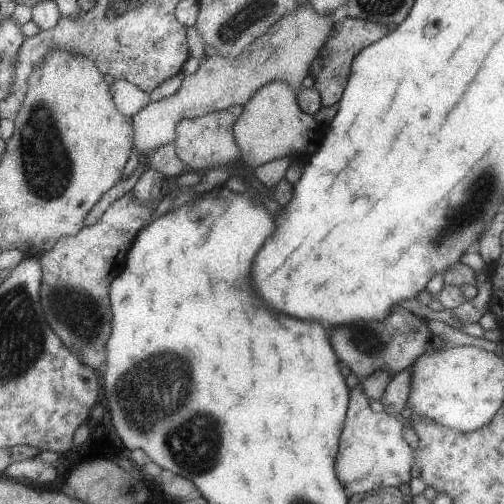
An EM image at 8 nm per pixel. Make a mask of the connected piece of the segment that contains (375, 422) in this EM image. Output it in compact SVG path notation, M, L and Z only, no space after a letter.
M359 378L357 384L350 390L352 397L349 398L349 408L344 420L343 432L340 434L339 454L336 456L335 464L337 478L340 479L341 486L344 486L348 496L369 494L381 487L398 487L403 480L409 478L411 460L413 460L411 448L401 438L399 422L393 415L387 416L383 412L375 414L367 404L368 398L365 396L361 384L363 384L363 378Z

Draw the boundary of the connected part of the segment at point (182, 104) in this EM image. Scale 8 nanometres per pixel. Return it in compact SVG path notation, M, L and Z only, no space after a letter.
M306 1L297 5L297 10L285 14L263 37L257 38L235 58L204 55L199 59L197 70L181 80L175 94L149 101L132 116L133 149L143 160L155 149L175 140L175 126L180 120L197 118L233 105L243 106L267 82L285 82L287 86L300 88L312 60L321 53L333 23L330 15L317 14Z

